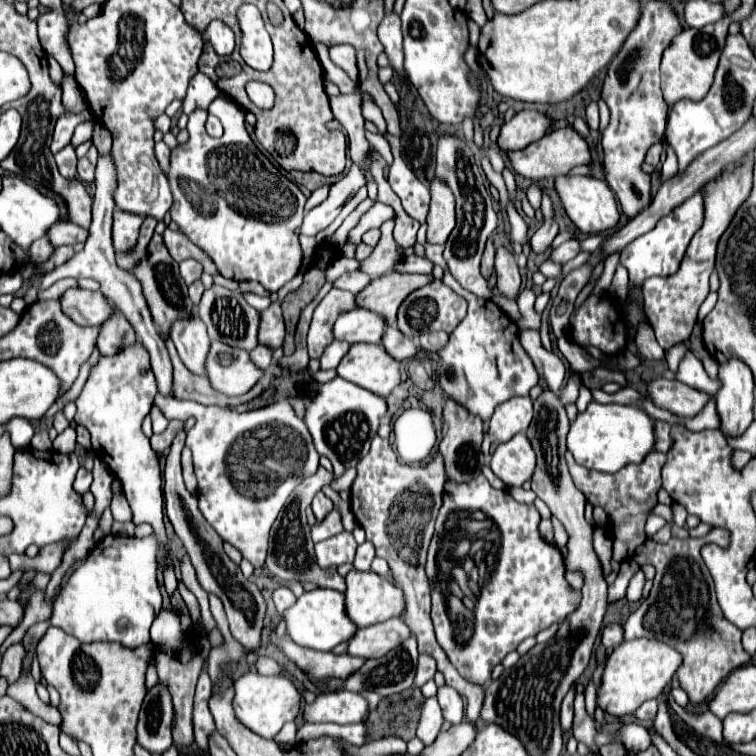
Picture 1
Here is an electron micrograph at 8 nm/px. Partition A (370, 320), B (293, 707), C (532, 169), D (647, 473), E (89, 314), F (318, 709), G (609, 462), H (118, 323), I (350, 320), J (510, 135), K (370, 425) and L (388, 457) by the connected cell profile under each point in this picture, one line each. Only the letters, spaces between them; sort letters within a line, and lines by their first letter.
A I
B
C
D
E
F
G
H
J
K
L

